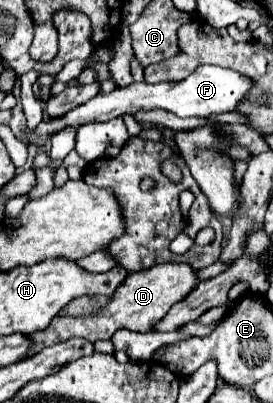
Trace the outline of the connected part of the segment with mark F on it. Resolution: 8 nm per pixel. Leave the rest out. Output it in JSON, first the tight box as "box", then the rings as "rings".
{"box":[20,65,254,147],"rings":[[[202,65],[190,77],[186,77],[184,81],[178,81],[178,83],[156,83],[156,85],[132,83],[132,85],[122,87],[122,89],[116,87],[112,93],[96,95],[88,103],[80,105],[78,109],[72,109],[70,113],[66,113],[62,117],[42,121],[36,129],[26,127],[20,141],[26,145],[32,145],[32,147],[44,147],[48,137],[56,135],[58,131],[62,131],[66,127],[80,127],[80,125],[88,125],[88,123],[106,123],[106,121],[112,121],[116,117],[132,115],[138,111],[150,111],[150,109],[164,109],[164,111],[170,111],[178,117],[208,117],[212,113],[236,111],[242,97],[248,95],[252,85],[254,83],[248,77],[242,77],[240,73],[236,73],[232,69]]]}

